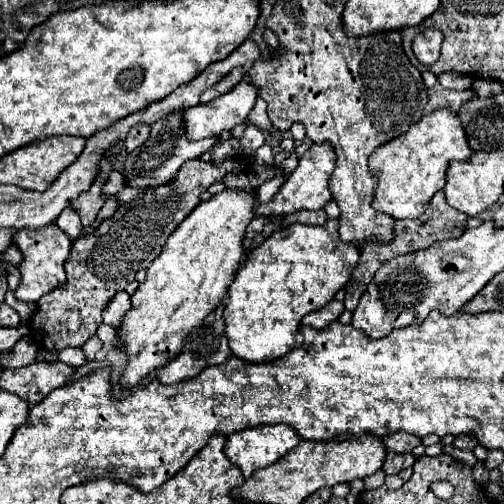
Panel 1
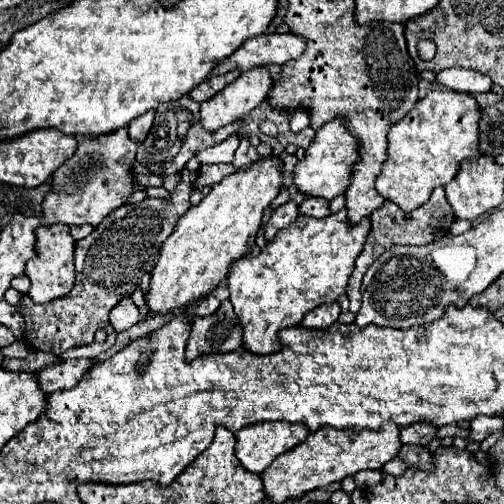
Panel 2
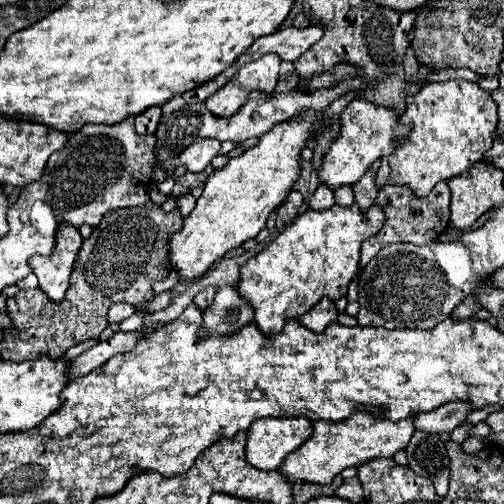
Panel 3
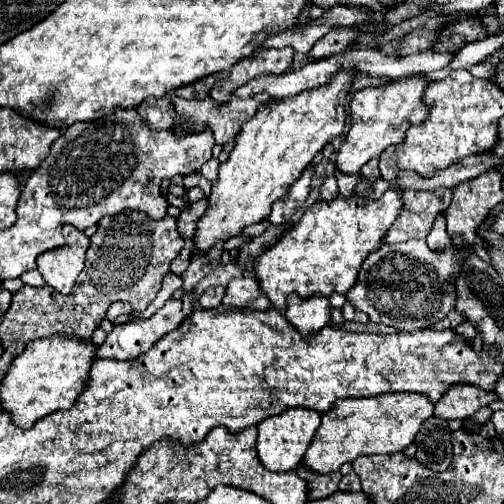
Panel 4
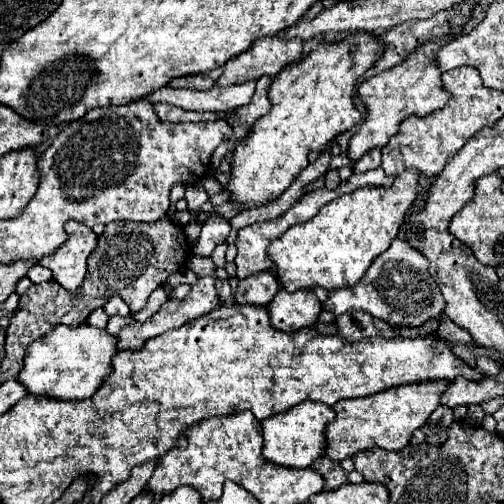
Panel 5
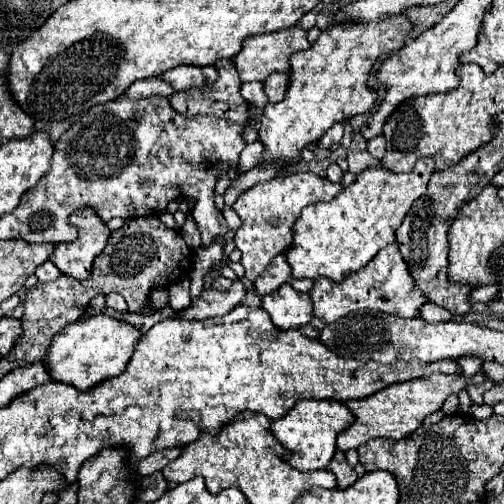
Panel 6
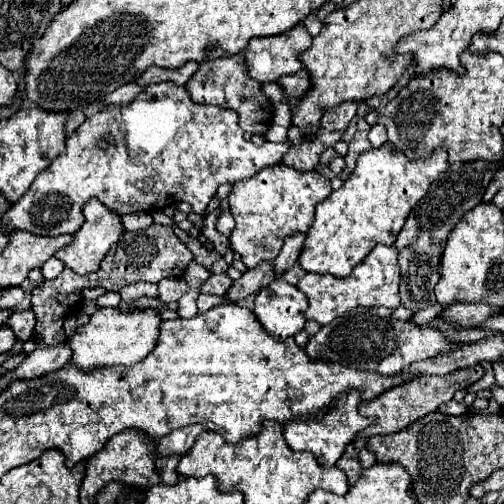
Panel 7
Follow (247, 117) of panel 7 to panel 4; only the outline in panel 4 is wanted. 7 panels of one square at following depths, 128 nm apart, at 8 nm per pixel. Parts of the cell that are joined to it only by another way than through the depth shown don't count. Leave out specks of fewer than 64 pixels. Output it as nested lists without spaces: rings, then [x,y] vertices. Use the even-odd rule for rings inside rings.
[[[148,98],[138,108],[138,114],[152,130],[168,130],[174,124],[174,108],[170,104],[170,98]]]

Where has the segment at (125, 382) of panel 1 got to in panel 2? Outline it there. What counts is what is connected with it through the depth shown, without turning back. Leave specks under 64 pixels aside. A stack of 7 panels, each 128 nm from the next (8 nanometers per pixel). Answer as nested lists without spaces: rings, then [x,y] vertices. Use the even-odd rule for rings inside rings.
[[[278,156],[260,158],[250,168],[212,186],[210,194],[178,220],[172,236],[160,248],[160,258],[152,270],[148,292],[144,294],[150,314],[176,314],[176,310],[192,308],[192,302],[202,300],[220,286],[226,280],[230,264],[252,250],[262,214],[278,196],[280,186],[282,160]]]

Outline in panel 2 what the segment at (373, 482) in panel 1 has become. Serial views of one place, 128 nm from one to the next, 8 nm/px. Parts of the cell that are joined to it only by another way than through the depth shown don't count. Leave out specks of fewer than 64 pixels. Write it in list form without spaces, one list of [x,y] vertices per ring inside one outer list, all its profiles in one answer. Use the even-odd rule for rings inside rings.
[[[396,456],[389,462],[387,462],[381,469],[384,474],[391,474],[393,476],[400,476],[407,470],[406,464]]]

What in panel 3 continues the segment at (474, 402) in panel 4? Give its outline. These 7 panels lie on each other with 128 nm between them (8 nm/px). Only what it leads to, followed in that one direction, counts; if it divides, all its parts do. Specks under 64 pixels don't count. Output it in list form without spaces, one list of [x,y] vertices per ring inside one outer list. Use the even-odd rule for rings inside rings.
[[[448,402],[440,408],[436,408],[434,412],[422,412],[420,416],[416,416],[414,428],[420,432],[428,432],[428,434],[452,432],[454,428],[458,428],[464,422],[464,418],[470,410],[472,408],[468,402]]]

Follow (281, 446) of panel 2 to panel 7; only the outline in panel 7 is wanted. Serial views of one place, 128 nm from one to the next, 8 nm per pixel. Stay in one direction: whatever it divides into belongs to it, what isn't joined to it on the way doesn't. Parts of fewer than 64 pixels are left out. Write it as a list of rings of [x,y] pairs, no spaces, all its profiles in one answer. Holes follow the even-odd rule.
[[[342,396],[320,420],[296,416],[296,420],[284,424],[284,440],[292,450],[308,450],[316,456],[320,466],[334,466],[336,460],[342,456],[344,448],[354,440],[358,432],[362,432],[366,426],[370,426],[374,418],[364,418],[358,412],[358,406],[348,400],[348,396]]]

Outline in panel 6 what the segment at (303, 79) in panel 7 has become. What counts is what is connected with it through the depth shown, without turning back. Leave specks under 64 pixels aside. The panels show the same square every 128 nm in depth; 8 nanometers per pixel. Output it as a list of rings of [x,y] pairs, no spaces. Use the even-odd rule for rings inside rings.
[[[274,72],[272,76],[268,76],[268,80],[264,80],[264,92],[268,96],[268,102],[276,104],[276,102],[284,100],[286,86],[288,86],[288,74],[286,72]]]

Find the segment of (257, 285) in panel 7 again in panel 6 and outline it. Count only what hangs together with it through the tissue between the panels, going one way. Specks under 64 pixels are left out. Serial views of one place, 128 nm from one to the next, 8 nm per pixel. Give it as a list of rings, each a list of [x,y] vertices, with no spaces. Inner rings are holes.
[[[240,280],[232,284],[230,290],[220,292],[216,288],[204,288],[198,298],[192,300],[192,304],[180,312],[174,314],[174,318],[182,320],[206,320],[214,316],[224,316],[228,310],[238,306],[246,296],[246,288]]]

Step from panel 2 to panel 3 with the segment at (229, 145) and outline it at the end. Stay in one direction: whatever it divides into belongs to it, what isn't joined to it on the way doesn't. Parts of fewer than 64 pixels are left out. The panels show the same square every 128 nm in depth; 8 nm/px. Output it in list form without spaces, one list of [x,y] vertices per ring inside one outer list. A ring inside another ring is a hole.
[[[206,138],[206,140],[198,140],[196,144],[186,148],[180,156],[176,156],[174,160],[164,162],[162,166],[166,168],[168,174],[172,174],[174,168],[180,166],[180,164],[184,164],[192,172],[202,172],[212,162],[212,158],[218,156],[218,154],[220,154],[220,140]]]

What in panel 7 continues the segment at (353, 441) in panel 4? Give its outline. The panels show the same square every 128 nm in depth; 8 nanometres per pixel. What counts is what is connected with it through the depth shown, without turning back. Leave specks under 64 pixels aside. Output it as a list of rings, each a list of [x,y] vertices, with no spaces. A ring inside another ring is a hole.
[[[480,364],[472,366],[472,368],[464,368],[464,370],[452,372],[452,374],[446,374],[446,376],[434,376],[434,378],[414,376],[410,382],[404,382],[404,384],[400,384],[396,388],[390,388],[388,392],[376,396],[370,402],[360,402],[358,412],[362,416],[376,418],[376,422],[370,424],[366,430],[362,430],[356,438],[370,438],[370,436],[376,436],[376,434],[394,434],[394,432],[400,432],[406,426],[410,426],[412,422],[416,422],[418,418],[434,412],[440,404],[450,402],[456,390],[468,388],[470,384],[478,382],[482,376],[484,376],[484,368]]]

